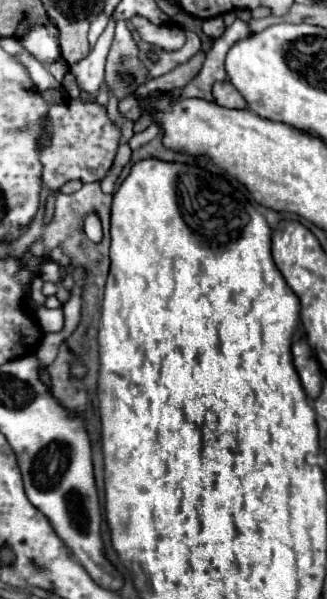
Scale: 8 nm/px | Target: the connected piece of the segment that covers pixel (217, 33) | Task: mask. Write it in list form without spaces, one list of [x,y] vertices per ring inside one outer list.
[[[211,17],[211,19],[205,19],[203,21],[203,33],[211,39],[211,41],[217,41],[223,33],[225,33],[225,23],[221,17]]]

